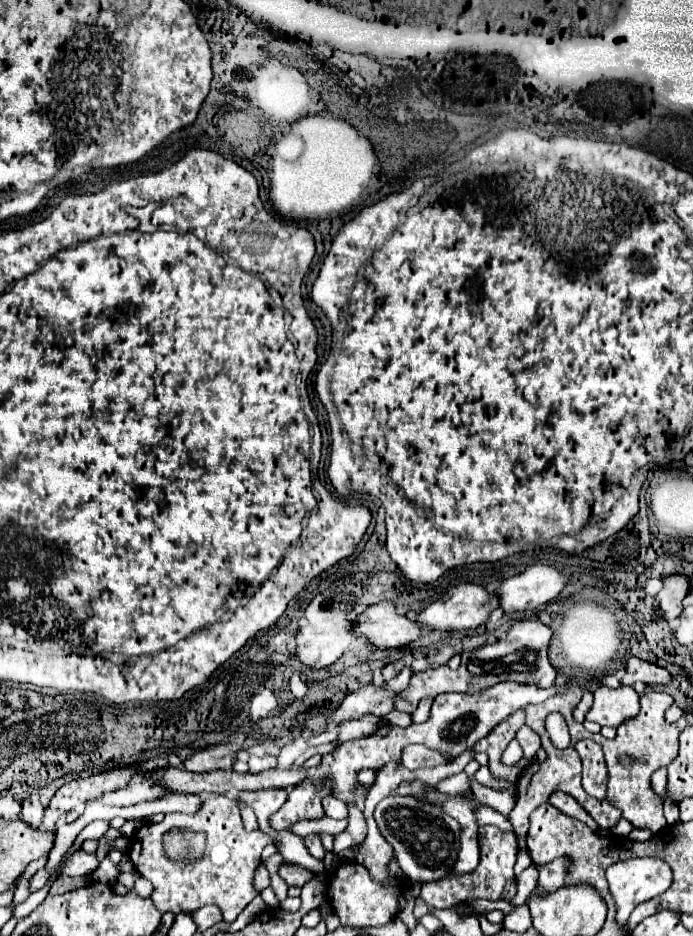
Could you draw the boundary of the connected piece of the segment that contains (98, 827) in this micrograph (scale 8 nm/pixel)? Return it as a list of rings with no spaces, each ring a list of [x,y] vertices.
[[[96,820],[87,825],[76,838],[69,852],[76,852],[82,848],[82,843],[86,839],[99,840],[109,829],[109,822],[106,820]]]

